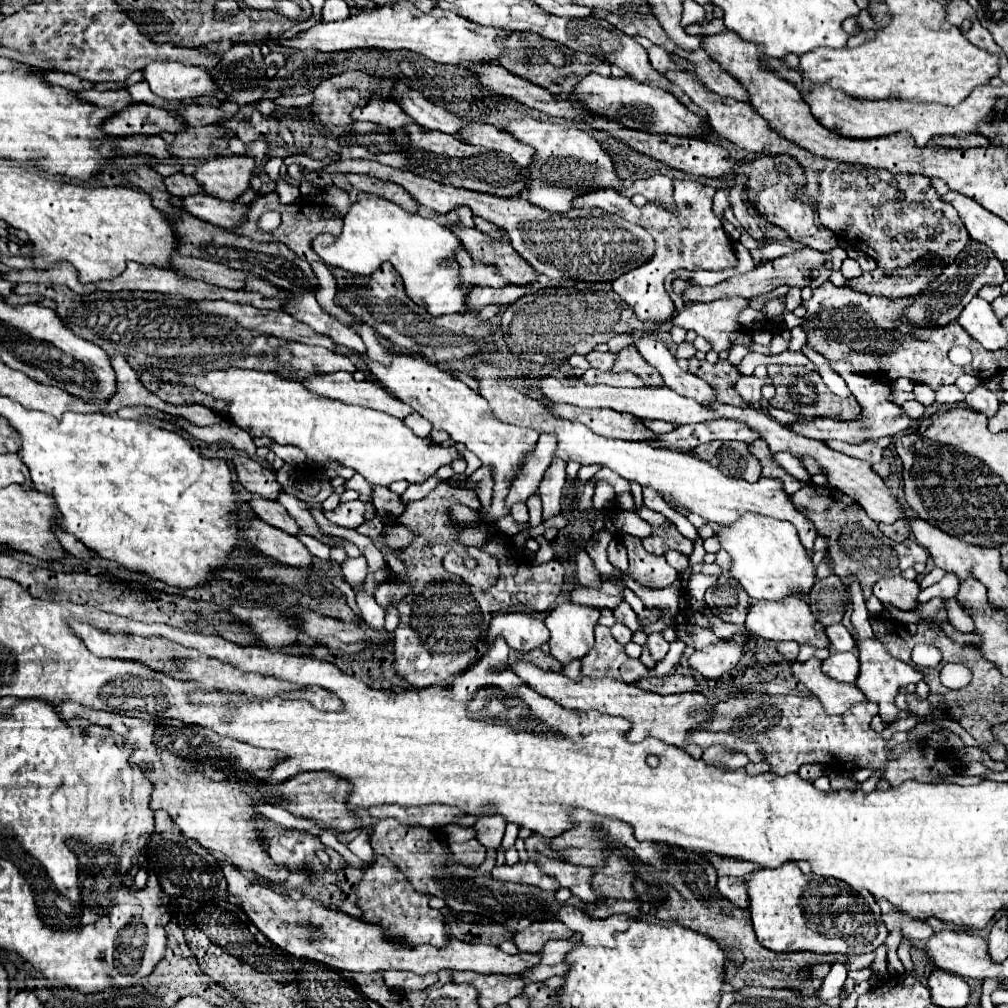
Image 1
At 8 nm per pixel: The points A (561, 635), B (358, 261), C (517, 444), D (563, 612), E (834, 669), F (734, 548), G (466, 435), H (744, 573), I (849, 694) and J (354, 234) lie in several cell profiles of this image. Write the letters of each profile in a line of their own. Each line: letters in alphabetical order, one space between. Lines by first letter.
A D
B J
C G
E
F H
I

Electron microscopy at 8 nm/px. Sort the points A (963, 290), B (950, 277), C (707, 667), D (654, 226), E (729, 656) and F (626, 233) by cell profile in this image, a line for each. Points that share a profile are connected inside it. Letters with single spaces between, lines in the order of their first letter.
A B
C E
D
F

